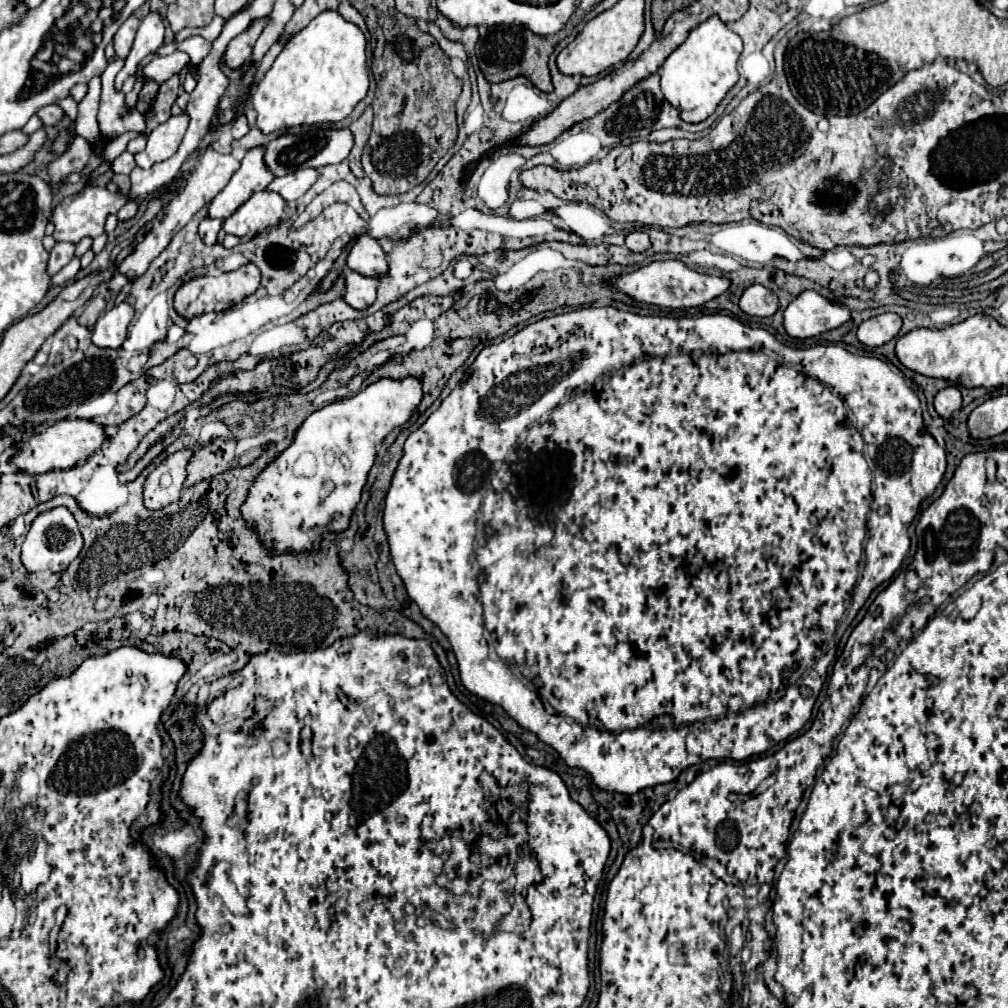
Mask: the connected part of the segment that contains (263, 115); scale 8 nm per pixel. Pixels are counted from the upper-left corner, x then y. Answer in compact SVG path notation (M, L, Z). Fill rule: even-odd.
M320 12L304 30L294 34L284 50L274 60L272 68L264 74L258 86L252 90L252 106L258 114L256 126L264 132L278 132L290 126L326 126L344 120L352 108L368 92L368 72L366 72L366 38L356 24L350 24L338 12Z

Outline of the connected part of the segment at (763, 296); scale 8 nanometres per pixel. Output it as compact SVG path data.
M752 284L740 296L740 308L750 316L772 316L778 310L778 298L762 284Z

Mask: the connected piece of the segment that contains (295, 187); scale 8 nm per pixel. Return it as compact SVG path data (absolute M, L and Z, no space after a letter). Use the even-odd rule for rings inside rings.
M302 168L298 172L292 172L290 176L274 178L266 190L278 192L288 202L300 200L310 190L310 186L318 180L318 176L320 176L320 172L316 168Z

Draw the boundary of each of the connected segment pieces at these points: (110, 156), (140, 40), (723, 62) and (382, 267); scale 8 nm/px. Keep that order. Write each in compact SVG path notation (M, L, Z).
M126 132L126 134L114 138L114 140L104 148L104 158L106 158L108 162L114 162L114 160L126 150L126 144L128 144L134 136L136 136L134 132Z
M150 12L148 16L142 18L142 24L136 32L136 40L134 40L134 46L130 50L130 56L126 58L126 64L124 68L120 70L120 74L116 76L116 90L122 88L124 80L130 76L130 74L136 74L138 72L138 64L140 60L150 54L150 52L156 52L162 44L164 44L164 18L160 16L160 12Z
M710 16L700 26L688 32L688 38L666 58L662 64L662 92L664 98L680 110L680 118L686 122L706 120L726 96L726 92L736 84L738 70L736 62L742 54L742 38L728 28L718 16Z
M366 232L352 238L348 242L348 246L350 248L348 248L348 256L346 256L346 266L350 270L356 270L364 276L380 276L380 274L388 272L386 252Z

